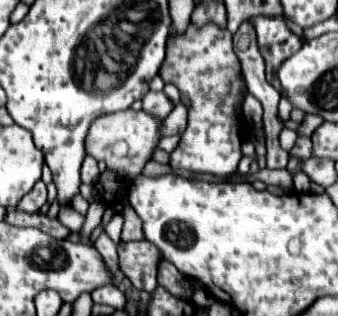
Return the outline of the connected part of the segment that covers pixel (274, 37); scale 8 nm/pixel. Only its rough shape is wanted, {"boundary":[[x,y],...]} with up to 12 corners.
{"boundary":[[283,16],[249,22],[267,66],[267,82],[277,88],[275,72],[301,48]]}

